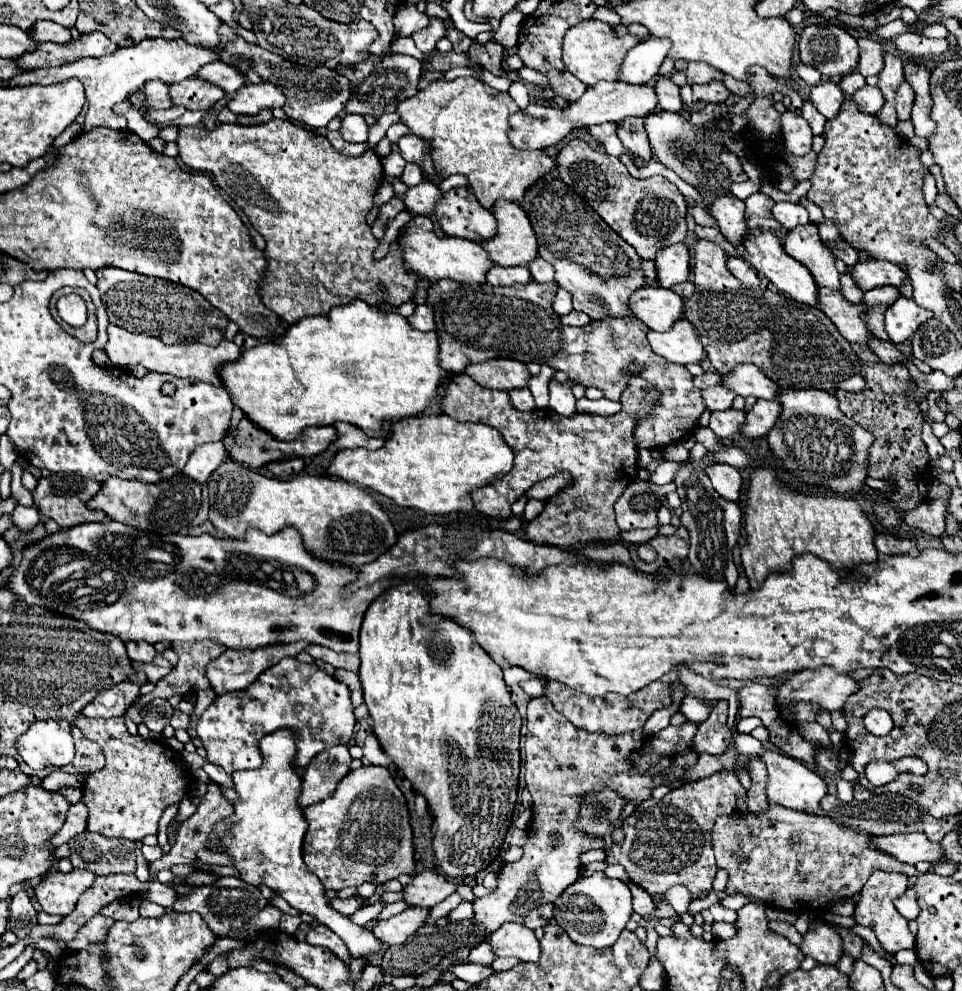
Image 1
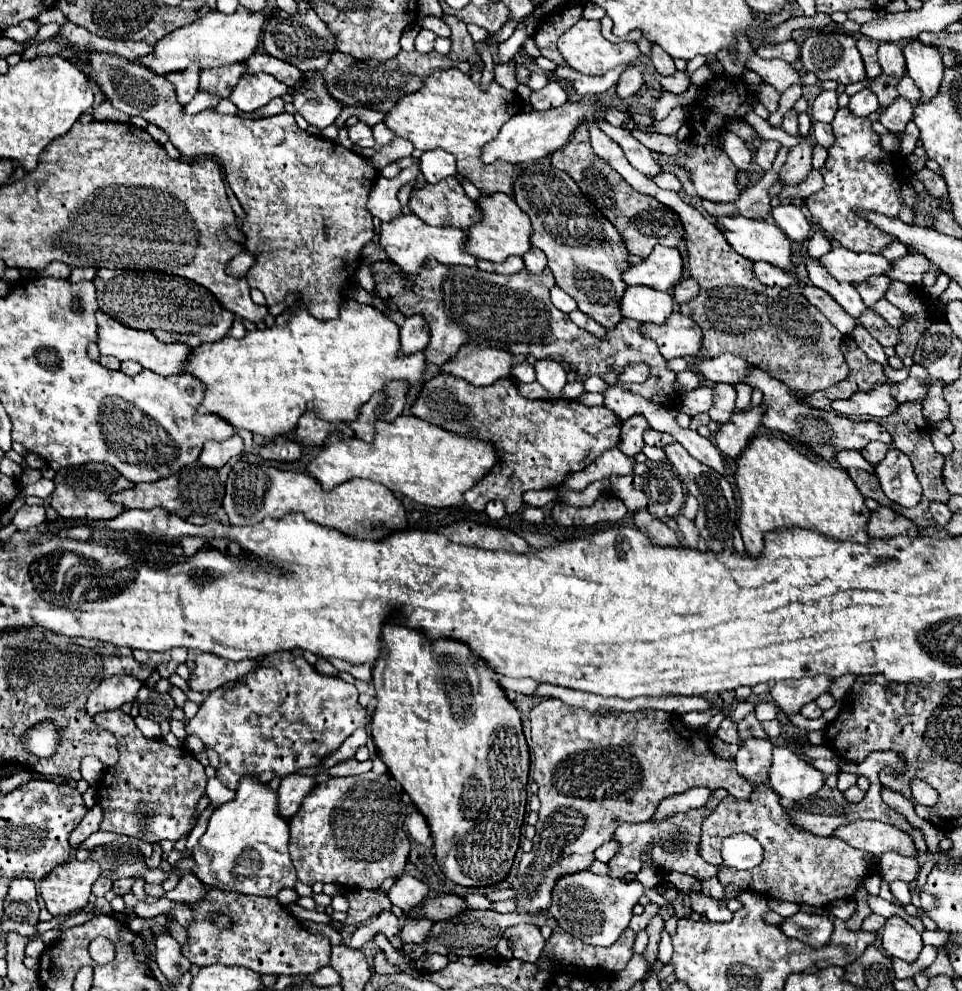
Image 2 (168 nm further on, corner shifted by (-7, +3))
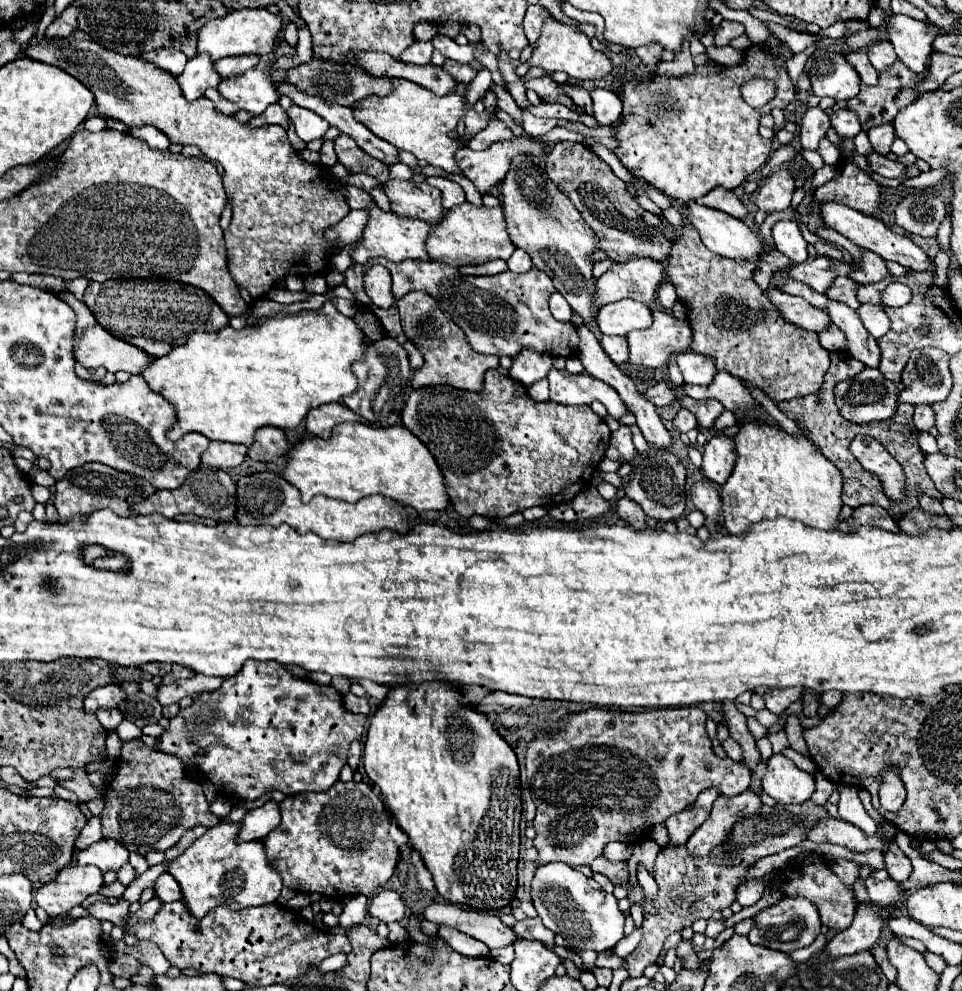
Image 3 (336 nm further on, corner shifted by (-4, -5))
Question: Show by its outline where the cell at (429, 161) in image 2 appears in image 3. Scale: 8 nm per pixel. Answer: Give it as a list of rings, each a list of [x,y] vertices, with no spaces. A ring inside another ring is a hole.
[[[427,177],[427,183],[441,191],[441,195],[443,195],[443,203],[441,205],[445,209],[465,203],[465,191],[461,189],[461,185],[453,183],[449,179],[443,179],[443,177]]]

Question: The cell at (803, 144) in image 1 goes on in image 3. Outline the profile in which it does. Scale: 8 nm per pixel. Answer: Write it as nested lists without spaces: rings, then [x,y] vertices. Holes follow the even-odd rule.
[[[781,167],[771,177],[767,177],[765,185],[757,191],[755,205],[759,211],[765,211],[767,215],[785,211],[791,205],[793,191],[795,191],[795,181],[789,175],[789,171],[785,167]]]

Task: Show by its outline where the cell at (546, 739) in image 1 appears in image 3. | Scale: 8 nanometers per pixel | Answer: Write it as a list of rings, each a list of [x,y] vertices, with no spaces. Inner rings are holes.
[[[701,707],[649,709],[639,713],[589,709],[569,715],[559,733],[537,735],[527,749],[525,769],[529,791],[537,807],[533,819],[537,837],[533,839],[533,845],[539,851],[539,861],[563,861],[571,867],[589,865],[611,841],[629,845],[643,841],[651,827],[663,823],[669,815],[683,811],[703,789],[717,787],[725,797],[747,791],[751,771],[745,763],[729,757],[719,759],[711,751],[705,721],[707,713]]]

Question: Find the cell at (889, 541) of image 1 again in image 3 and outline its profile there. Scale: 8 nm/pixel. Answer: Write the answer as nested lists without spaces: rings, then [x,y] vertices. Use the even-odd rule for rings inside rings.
[[[859,505],[859,507],[855,507],[853,519],[859,525],[871,525],[871,527],[879,527],[879,529],[885,529],[885,531],[899,531],[893,517],[879,505]]]

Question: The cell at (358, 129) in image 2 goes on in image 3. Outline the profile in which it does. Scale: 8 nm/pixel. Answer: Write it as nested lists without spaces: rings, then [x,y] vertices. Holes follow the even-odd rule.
[[[339,135],[333,143],[335,143],[337,161],[345,165],[349,173],[367,173],[375,177],[379,183],[387,183],[389,165],[365,155],[365,151],[361,151],[361,147],[357,147],[357,143],[353,143],[353,139],[349,139],[347,135]]]

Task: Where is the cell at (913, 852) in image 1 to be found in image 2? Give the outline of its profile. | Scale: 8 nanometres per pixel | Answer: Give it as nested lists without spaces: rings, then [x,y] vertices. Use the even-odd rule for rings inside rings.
[[[882,821],[850,823],[848,827],[840,827],[840,831],[836,831],[836,837],[844,839],[852,847],[868,851],[876,857],[880,857],[888,851],[908,855],[908,857],[918,857],[918,853],[920,853],[908,833],[904,833],[898,827],[892,827],[888,823],[882,823]]]

